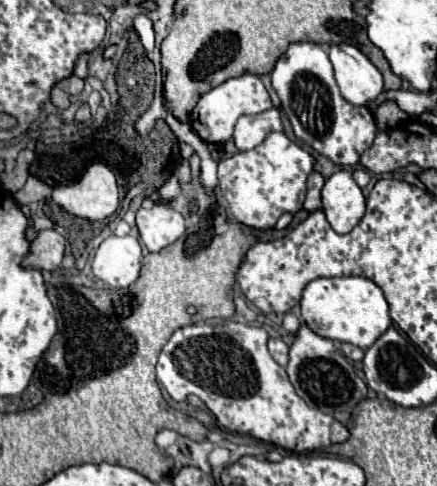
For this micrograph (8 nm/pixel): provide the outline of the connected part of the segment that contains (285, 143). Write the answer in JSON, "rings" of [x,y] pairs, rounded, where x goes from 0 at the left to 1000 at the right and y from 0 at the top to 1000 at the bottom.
{"rings":[[[618,272],[609,288],[568,313],[540,313],[499,333],[499,370],[522,432],[540,457],[613,473],[650,440],[677,440],[700,403],[700,366],[719,350],[719,325],[650,272]]]}

